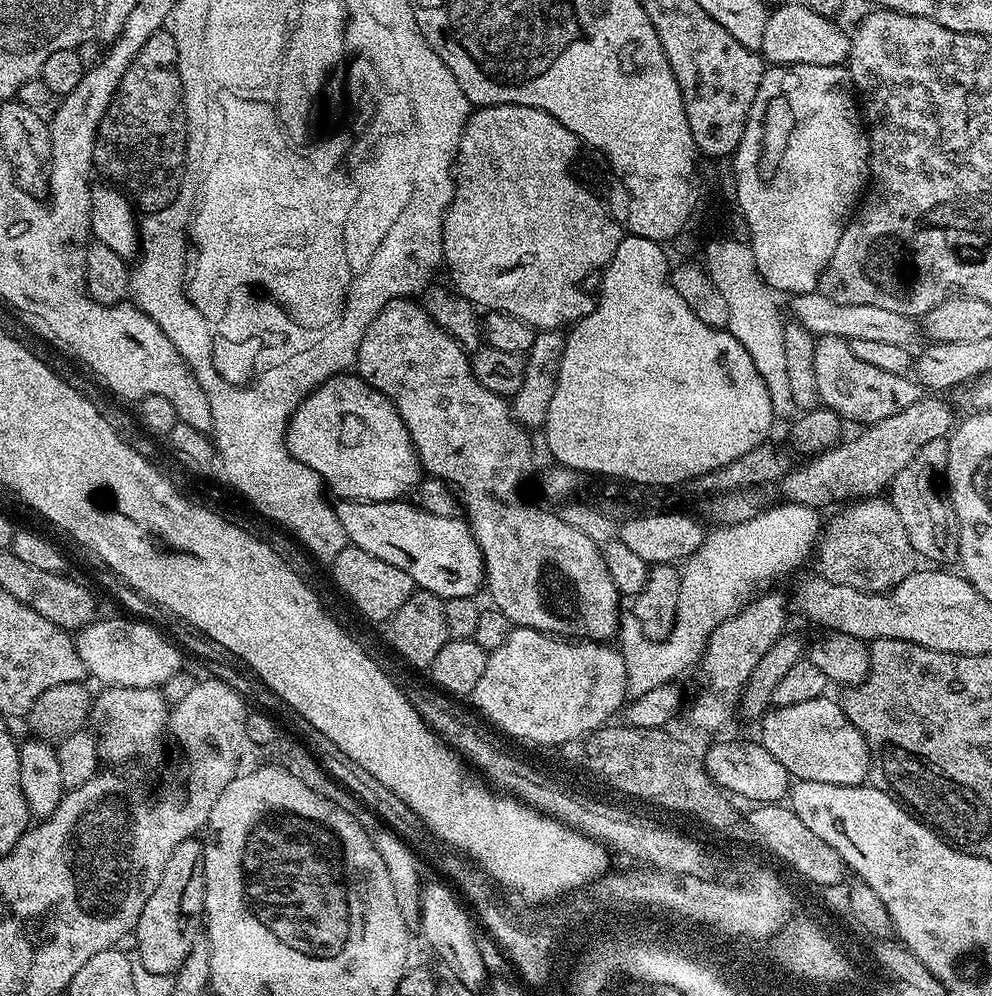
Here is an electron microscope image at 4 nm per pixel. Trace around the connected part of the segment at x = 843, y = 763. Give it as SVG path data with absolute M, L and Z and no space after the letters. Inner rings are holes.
M827 695L814 698L810 702L798 702L794 706L773 707L765 712L759 721L759 743L764 745L782 766L786 766L789 777L796 780L809 780L810 782L830 782L834 786L854 786L865 783L870 776L870 761L868 759L868 747L862 738L862 734L846 718L844 709L835 699L828 700Z

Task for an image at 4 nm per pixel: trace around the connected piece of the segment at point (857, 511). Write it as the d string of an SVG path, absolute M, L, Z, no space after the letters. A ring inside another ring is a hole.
M882 496L855 501L838 513L830 524L825 523L818 540L818 552L819 548L819 575L863 592L887 592L912 573L918 564L902 518L892 502Z

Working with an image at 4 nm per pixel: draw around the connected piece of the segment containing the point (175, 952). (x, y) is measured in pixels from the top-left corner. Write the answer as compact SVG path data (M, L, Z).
M200 872L196 880L168 880L168 884L158 882L154 894L146 901L146 907L138 918L134 929L138 963L146 966L150 974L172 976L186 962L190 950L202 932L204 905L200 902Z

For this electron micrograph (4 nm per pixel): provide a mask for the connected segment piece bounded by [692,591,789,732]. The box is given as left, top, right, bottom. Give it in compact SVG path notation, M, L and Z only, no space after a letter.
M767 592L760 594L765 596L757 595L749 599L735 616L722 622L722 626L718 626L710 634L708 644L704 647L704 655L698 661L700 693L692 704L694 727L712 732L731 722L732 715L737 715L741 692L747 686L751 672L766 654L766 650L789 627L788 604L784 601L783 594Z

